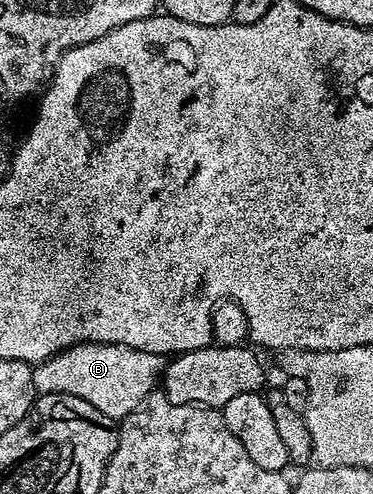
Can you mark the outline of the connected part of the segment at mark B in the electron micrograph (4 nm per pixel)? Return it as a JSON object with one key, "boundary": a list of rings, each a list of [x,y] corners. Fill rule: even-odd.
{"boundary":[[[79,342],[54,353],[34,368],[34,390],[38,394],[72,394],[96,406],[100,414],[121,420],[132,414],[155,391],[164,372],[164,360],[157,352],[136,350],[123,344]]]}

